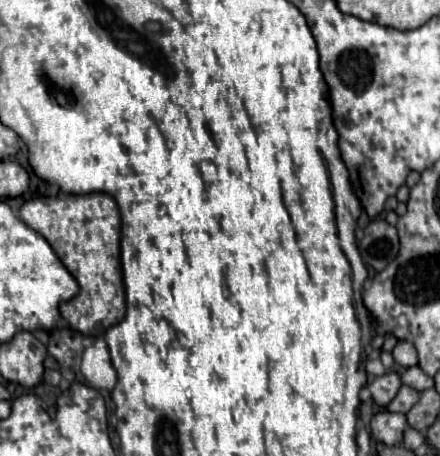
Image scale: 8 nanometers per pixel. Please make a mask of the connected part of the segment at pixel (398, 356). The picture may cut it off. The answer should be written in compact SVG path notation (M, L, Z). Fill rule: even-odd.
M400 339L396 343L396 347L392 349L392 357L402 367L412 367L412 365L418 363L418 355L416 355L414 345L410 341L404 341L404 339Z

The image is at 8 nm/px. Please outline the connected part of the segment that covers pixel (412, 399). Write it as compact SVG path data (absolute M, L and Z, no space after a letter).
M402 385L400 391L396 393L396 397L392 399L392 403L388 403L388 411L392 413L408 413L412 409L412 405L420 399L420 393L408 385Z

